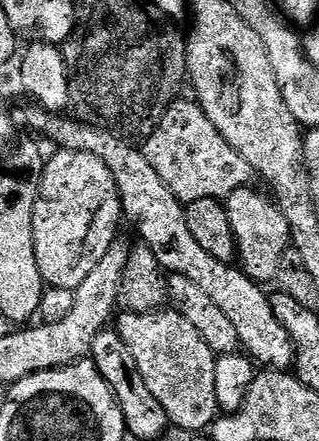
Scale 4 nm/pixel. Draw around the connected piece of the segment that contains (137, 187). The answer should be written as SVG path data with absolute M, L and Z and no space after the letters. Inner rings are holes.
M35 107L31 121L35 124L36 131L48 133L59 149L97 155L97 159L101 159L101 163L109 167L119 185L124 214L139 224L143 241L151 248L150 256L168 274L176 273L185 275L185 279L193 279L193 283L197 283L197 287L201 287L201 291L205 291L205 295L209 295L209 299L213 299L213 303L221 307L221 312L233 322L233 327L237 327L242 352L256 366L267 371L287 371L296 364L295 344L291 342L289 331L281 327L281 319L277 319L271 306L271 297L263 294L264 286L247 276L242 268L213 259L213 255L209 255L209 251L205 251L205 247L201 247L201 243L193 239L193 234L189 232L184 202L178 201L173 191L165 187L157 171L147 169L145 173L144 158L136 150L135 154L123 142L126 140L120 134L98 125L84 125L82 121L74 119L66 121L63 115L56 115L42 107ZM143 173L147 176L147 181L143 181Z

